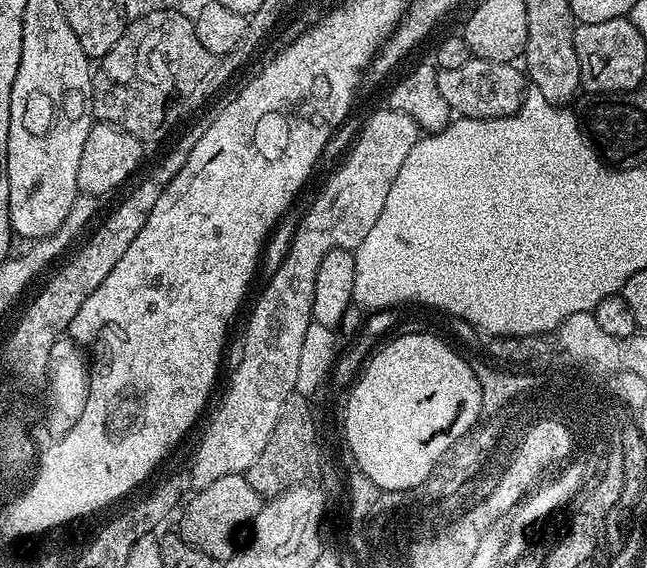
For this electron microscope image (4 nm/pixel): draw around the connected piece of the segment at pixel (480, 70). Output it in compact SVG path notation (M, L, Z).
M473 56L457 69L439 69L436 81L442 98L451 106L453 113L470 120L493 120L519 111L526 91L525 75L517 65L494 63Z

